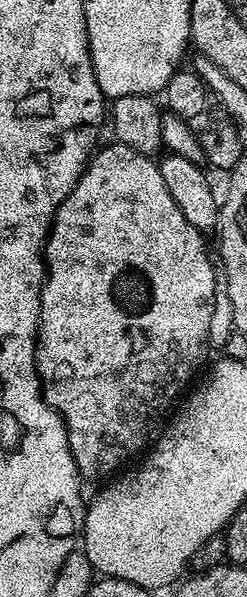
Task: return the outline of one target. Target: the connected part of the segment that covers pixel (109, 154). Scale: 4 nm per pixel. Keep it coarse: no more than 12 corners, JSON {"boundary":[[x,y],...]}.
{"boundary":[[91,155],[44,244],[36,371],[85,479],[209,345],[218,270],[159,165]]}

